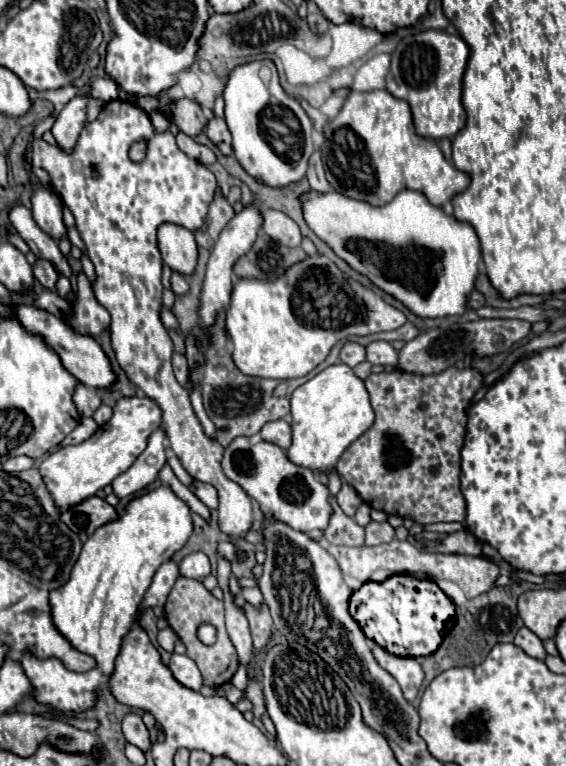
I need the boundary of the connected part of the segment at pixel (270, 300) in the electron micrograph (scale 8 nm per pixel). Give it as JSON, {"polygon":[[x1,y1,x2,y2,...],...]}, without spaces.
{"polygon":[[308,256,304,262,294,264,288,272,272,282,268,280,236,280,230,304,226,310,226,334,234,350,232,360,240,372,256,378,290,380,312,372,330,352,340,338,368,336,382,330,396,330,406,322,406,316,394,306,386,304,372,290,340,272,326,256]]}

